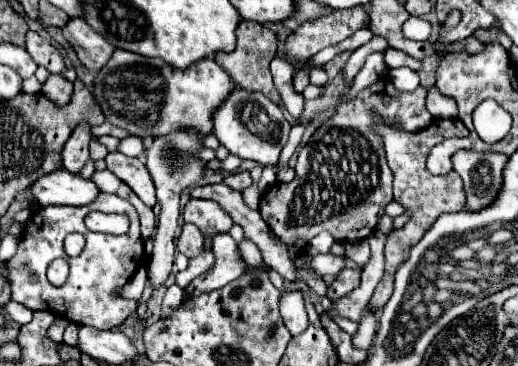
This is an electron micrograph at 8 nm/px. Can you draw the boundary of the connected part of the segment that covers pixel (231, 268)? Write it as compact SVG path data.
M220 232L212 236L212 252L216 256L216 264L212 266L212 272L206 272L198 278L194 278L186 288L184 288L184 296L180 306L188 300L188 298L196 298L204 292L216 290L226 286L228 282L232 282L234 278L238 278L244 270L244 262L238 254L238 244L232 240L230 234Z

